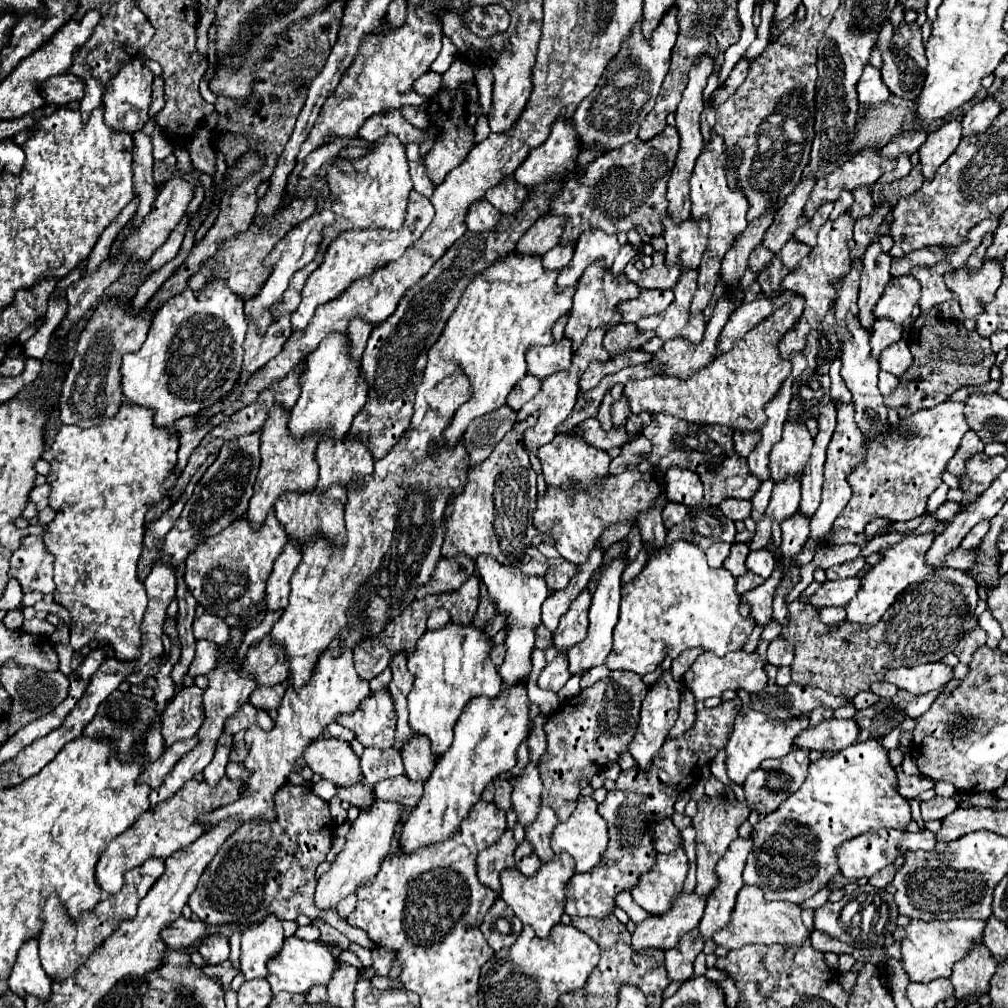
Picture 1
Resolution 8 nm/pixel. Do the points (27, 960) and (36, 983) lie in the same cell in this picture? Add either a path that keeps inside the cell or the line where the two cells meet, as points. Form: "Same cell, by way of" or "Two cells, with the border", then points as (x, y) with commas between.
Same cell, by way of (34, 971)

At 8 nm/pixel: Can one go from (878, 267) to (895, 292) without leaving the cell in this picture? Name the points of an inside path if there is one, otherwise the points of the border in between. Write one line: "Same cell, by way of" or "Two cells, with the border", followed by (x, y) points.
Two cells, with the border (877, 319), (873, 313), (874, 308), (893, 277)

